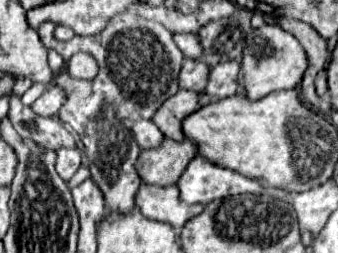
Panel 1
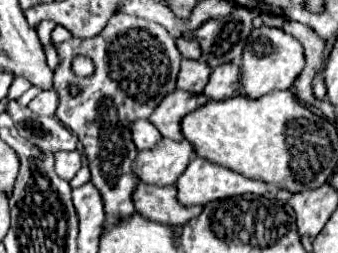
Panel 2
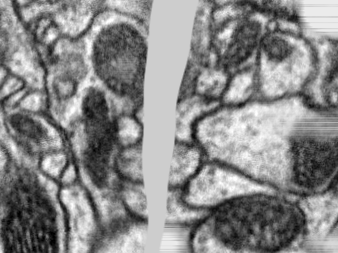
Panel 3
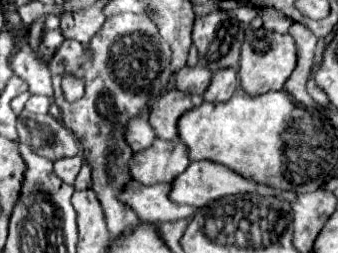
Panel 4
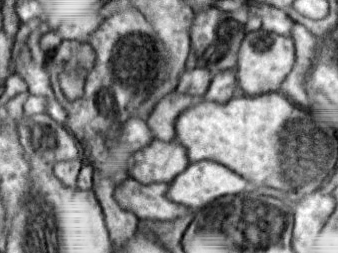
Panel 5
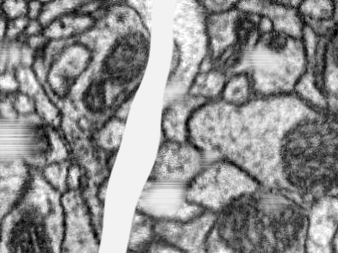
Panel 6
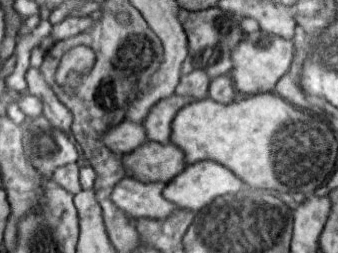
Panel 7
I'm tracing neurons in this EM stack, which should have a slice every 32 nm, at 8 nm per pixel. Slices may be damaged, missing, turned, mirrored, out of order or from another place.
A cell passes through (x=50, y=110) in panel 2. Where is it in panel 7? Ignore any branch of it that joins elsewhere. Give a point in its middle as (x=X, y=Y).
(x=31, y=107)

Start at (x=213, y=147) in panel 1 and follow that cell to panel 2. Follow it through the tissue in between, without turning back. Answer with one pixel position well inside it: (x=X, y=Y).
(x=274, y=139)

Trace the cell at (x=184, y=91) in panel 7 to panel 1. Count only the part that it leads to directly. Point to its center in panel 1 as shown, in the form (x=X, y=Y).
(x=194, y=76)

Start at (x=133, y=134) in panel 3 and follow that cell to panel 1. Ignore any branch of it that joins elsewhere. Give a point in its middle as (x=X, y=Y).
(x=149, y=136)

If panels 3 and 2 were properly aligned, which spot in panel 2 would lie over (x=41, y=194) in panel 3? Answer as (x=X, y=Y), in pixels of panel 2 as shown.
(x=54, y=197)

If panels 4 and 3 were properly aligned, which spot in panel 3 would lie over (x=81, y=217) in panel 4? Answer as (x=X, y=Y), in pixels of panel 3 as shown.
(x=70, y=214)

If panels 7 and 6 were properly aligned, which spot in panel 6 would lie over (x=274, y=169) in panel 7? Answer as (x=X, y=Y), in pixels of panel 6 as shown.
(x=283, y=170)

